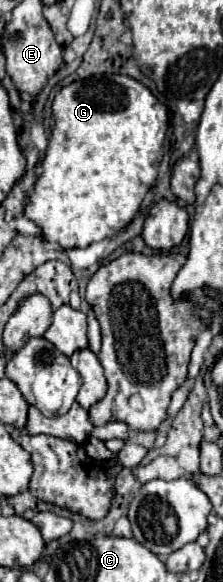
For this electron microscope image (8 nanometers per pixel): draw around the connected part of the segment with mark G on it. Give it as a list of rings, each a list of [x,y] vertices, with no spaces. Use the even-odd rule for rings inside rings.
[[[113,73],[113,75],[93,75],[93,77],[79,79],[79,81],[73,81],[73,83],[65,85],[65,87],[61,87],[59,93],[53,99],[51,109],[53,109],[55,125],[51,129],[51,137],[47,141],[47,151],[45,151],[45,157],[41,161],[41,175],[37,177],[37,181],[33,185],[33,193],[29,195],[29,199],[25,203],[23,215],[27,219],[31,219],[33,223],[37,223],[37,227],[41,229],[41,235],[43,235],[45,241],[57,243],[61,249],[87,247],[87,245],[91,245],[95,241],[119,235],[125,229],[125,225],[137,215],[137,211],[139,211],[139,207],[143,203],[143,197],[147,195],[149,187],[155,185],[155,181],[157,181],[157,163],[161,163],[165,153],[169,151],[169,111],[167,111],[167,107],[163,103],[159,103],[155,99],[155,95],[143,83],[139,83],[137,79]]]

